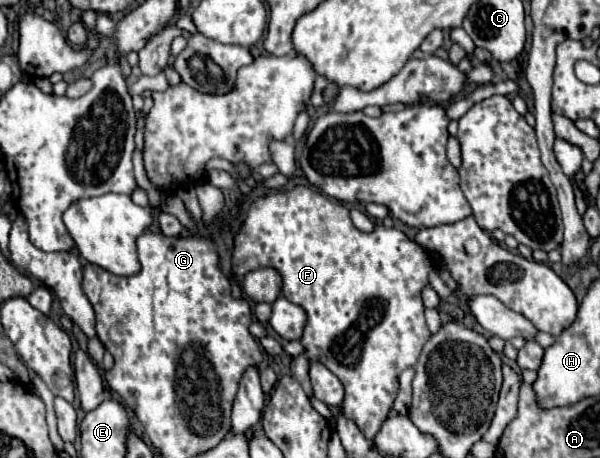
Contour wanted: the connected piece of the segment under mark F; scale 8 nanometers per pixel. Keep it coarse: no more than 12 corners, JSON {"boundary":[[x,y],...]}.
{"boundary":[[308,186],[258,198],[236,276],[270,266],[310,360],[372,440],[430,338],[434,270]]}

